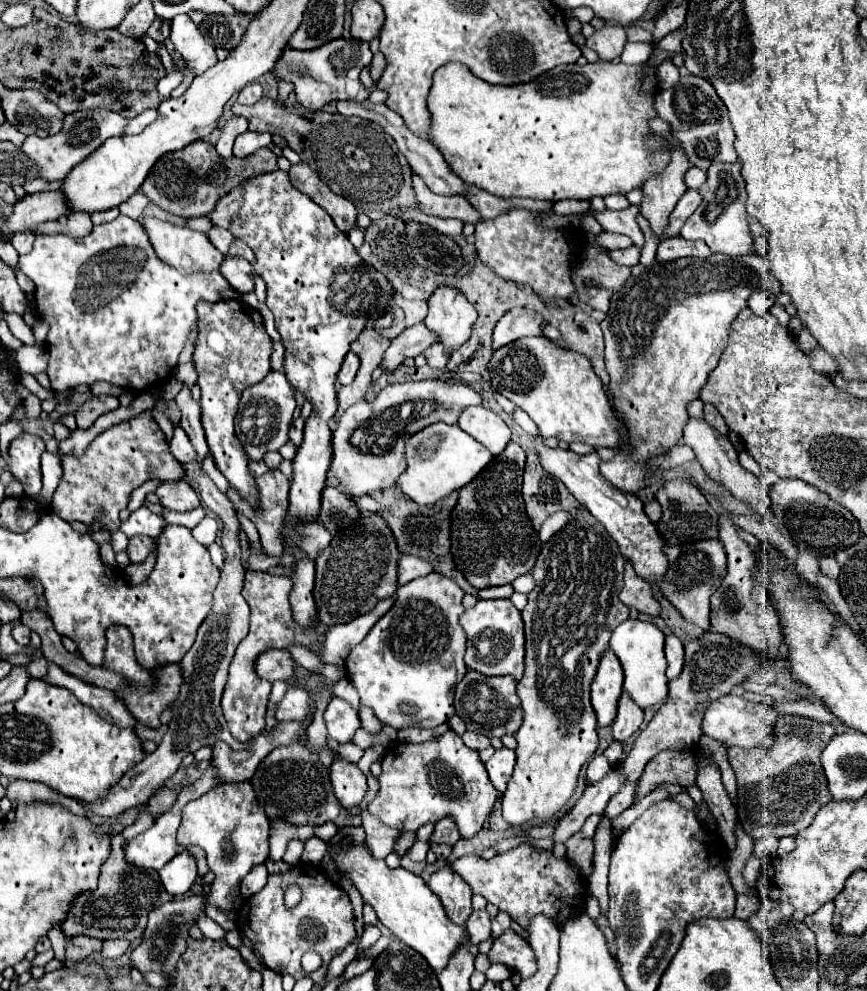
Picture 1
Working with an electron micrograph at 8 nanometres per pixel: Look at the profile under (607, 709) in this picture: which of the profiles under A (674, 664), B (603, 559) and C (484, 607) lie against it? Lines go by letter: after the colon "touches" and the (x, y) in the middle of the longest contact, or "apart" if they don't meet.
A: apart
B: touches (590, 690)
C: apart

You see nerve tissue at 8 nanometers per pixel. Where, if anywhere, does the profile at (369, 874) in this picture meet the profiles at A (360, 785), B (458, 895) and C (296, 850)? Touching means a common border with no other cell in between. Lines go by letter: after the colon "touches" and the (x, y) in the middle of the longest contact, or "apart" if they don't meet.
A: apart
B: touches (443, 907)
C: apart

